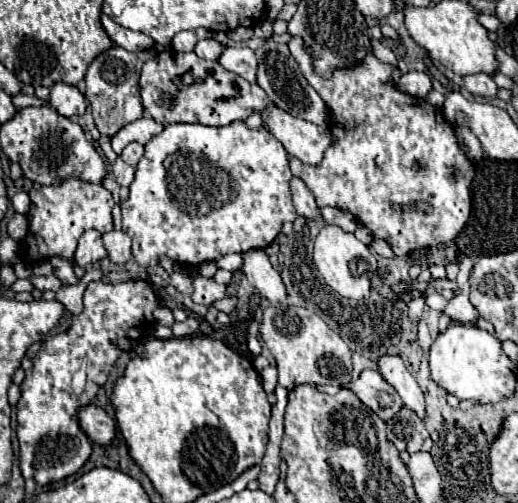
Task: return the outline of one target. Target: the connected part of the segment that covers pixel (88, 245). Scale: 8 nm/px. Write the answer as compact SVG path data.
M85 231L83 237L79 239L79 245L75 249L75 255L73 255L71 263L77 265L77 267L85 267L85 265L97 263L105 255L107 255L107 251L103 247L99 231Z

